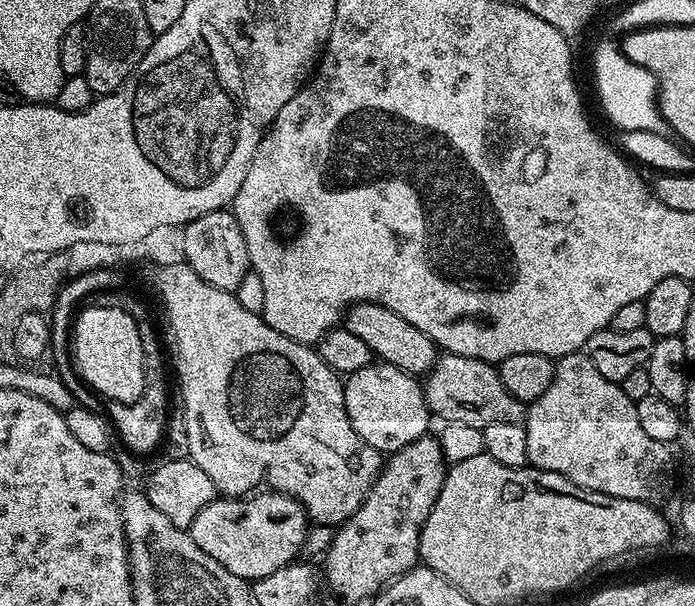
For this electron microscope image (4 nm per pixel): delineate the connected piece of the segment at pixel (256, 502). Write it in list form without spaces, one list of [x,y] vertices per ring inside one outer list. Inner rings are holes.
[[[260,490],[247,498],[217,498],[210,501],[194,518],[190,535],[202,554],[210,554],[218,566],[226,566],[230,574],[238,578],[255,582],[274,574],[274,570],[282,570],[300,556],[300,547],[310,527],[308,515],[304,507],[284,492]]]

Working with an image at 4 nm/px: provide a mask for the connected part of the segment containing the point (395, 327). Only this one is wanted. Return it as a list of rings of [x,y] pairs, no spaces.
[[[370,302],[353,304],[342,317],[342,327],[350,330],[350,334],[354,334],[357,338],[362,338],[362,342],[370,346],[373,357],[407,372],[410,376],[423,377],[436,365],[438,359],[436,343],[426,334],[422,334],[418,326],[410,326],[406,318],[394,314],[394,310],[386,310],[386,306]]]

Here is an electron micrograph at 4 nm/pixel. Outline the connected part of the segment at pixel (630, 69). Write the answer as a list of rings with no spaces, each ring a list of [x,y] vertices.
[[[604,40],[592,56],[594,84],[598,100],[607,118],[621,131],[646,131],[664,136],[671,135],[671,128],[661,114],[659,84],[645,67],[626,58],[623,49],[612,40]]]

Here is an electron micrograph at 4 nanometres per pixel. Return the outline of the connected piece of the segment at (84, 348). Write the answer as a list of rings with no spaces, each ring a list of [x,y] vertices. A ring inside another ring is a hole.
[[[96,304],[93,308],[84,306],[79,309],[70,333],[70,347],[76,358],[76,369],[85,385],[93,393],[105,396],[105,401],[113,404],[133,404],[144,389],[144,355],[142,354],[142,338],[138,338],[138,326],[134,318],[123,306],[111,308],[108,304]]]

